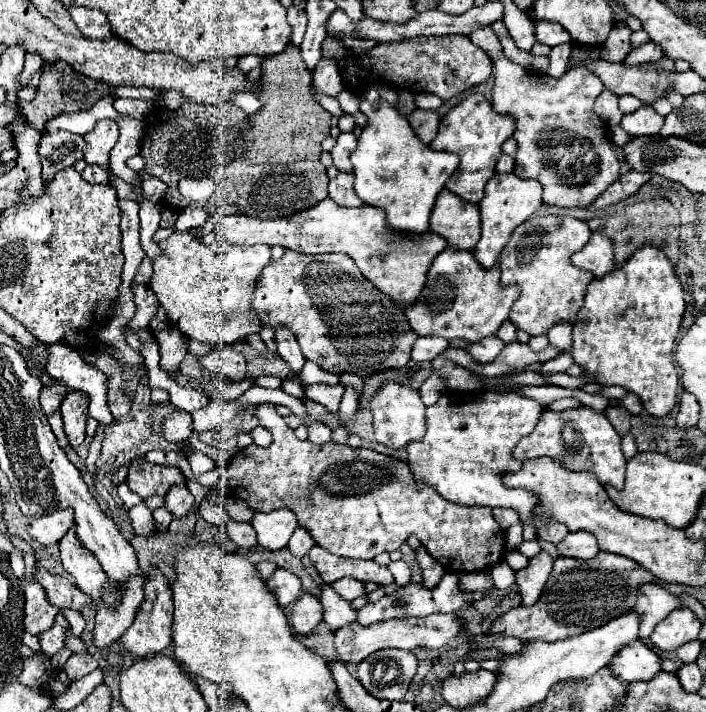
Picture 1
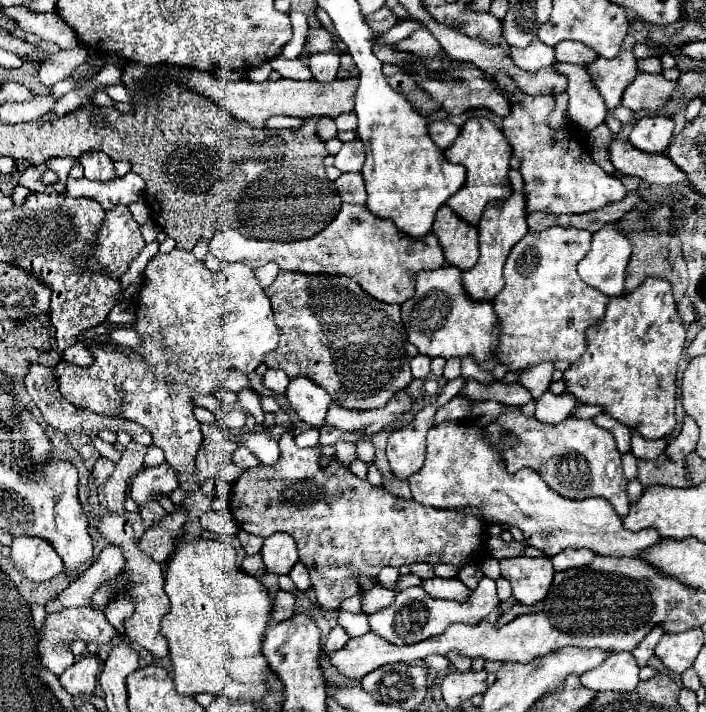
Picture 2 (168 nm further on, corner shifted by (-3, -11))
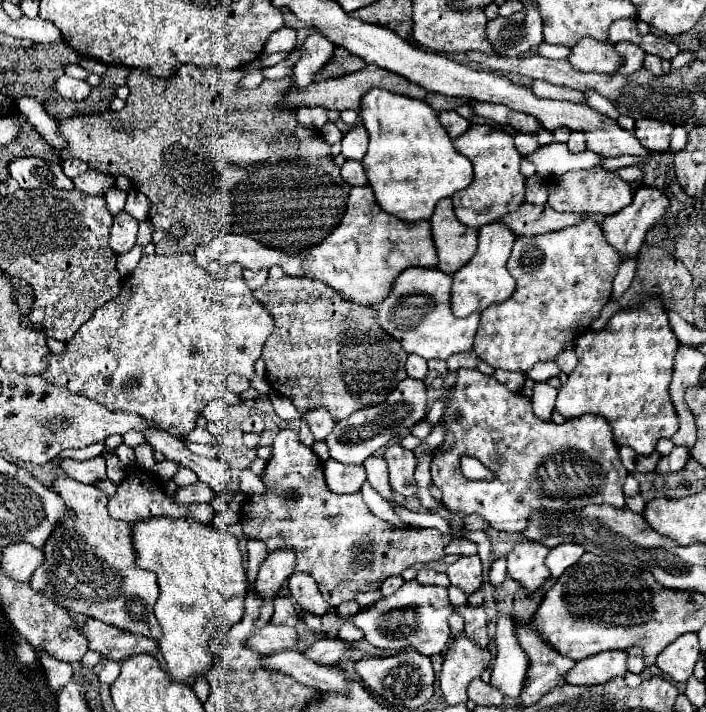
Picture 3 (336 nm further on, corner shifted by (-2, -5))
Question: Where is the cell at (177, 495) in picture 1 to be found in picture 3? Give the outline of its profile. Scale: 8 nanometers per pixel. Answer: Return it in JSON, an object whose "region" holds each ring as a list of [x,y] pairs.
{"region":[[[191,254],[143,256],[137,268],[123,280],[121,292],[105,302],[77,334],[65,342],[63,354],[47,354],[43,376],[49,382],[83,394],[107,410],[127,410],[143,414],[159,426],[175,426],[179,434],[189,434],[207,402],[221,396],[225,380],[231,374],[255,376],[253,364],[273,328],[273,318],[255,302],[253,292],[243,282],[241,266],[227,266],[225,278],[205,272],[195,264]]]}

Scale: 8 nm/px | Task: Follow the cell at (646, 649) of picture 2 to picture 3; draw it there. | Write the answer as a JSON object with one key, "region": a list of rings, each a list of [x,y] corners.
{"region":[[[629,648],[627,650],[627,672],[641,674],[645,670],[643,666],[643,652],[639,648]]]}

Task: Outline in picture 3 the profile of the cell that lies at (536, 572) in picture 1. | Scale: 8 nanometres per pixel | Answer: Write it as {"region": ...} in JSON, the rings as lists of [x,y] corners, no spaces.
{"region":[[[531,540],[515,544],[515,548],[507,554],[509,576],[515,578],[529,592],[537,590],[549,578],[549,570],[545,566],[547,550],[549,548],[543,546],[541,542]]]}

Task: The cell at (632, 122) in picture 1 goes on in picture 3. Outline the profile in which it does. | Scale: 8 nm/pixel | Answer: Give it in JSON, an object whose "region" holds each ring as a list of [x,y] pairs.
{"region":[[[641,118],[635,124],[637,140],[651,152],[665,152],[669,148],[671,132],[673,132],[671,124],[661,124],[651,118]]]}

